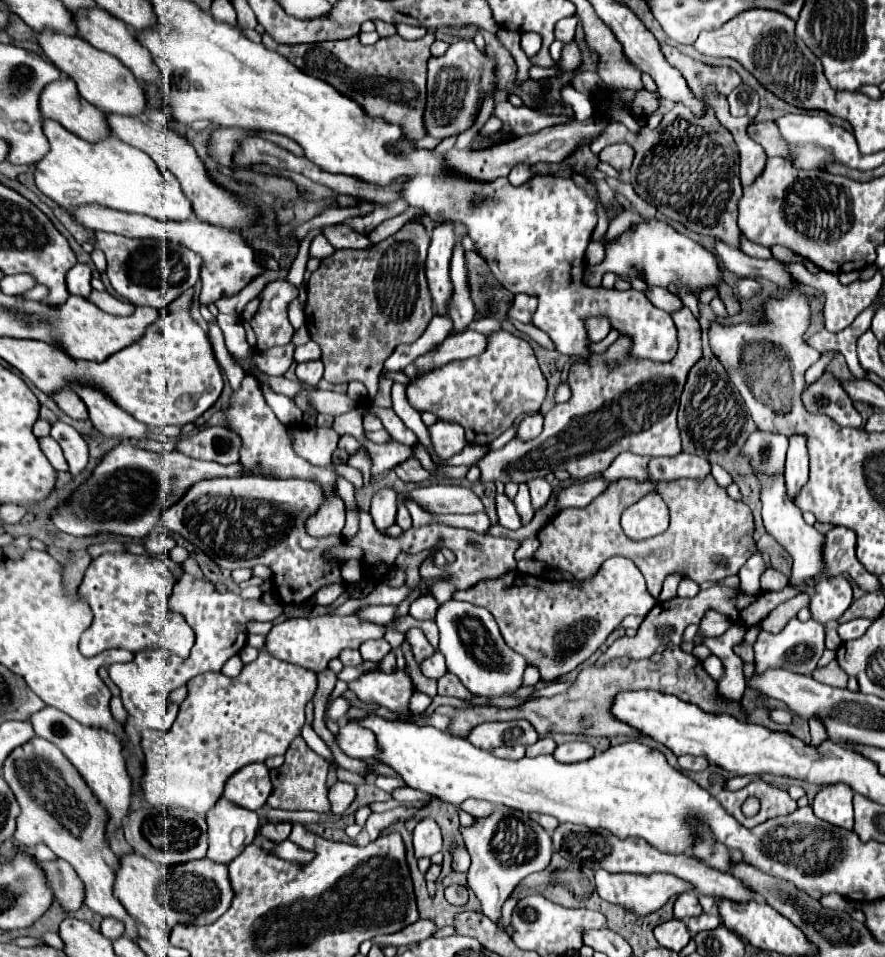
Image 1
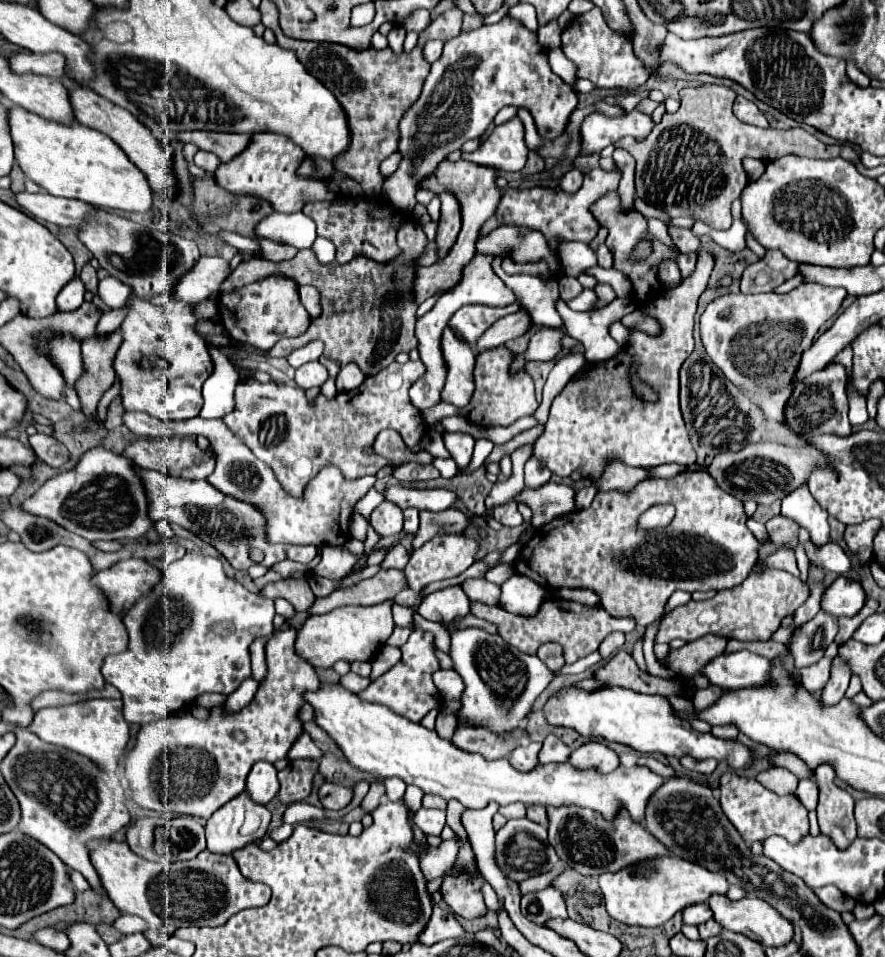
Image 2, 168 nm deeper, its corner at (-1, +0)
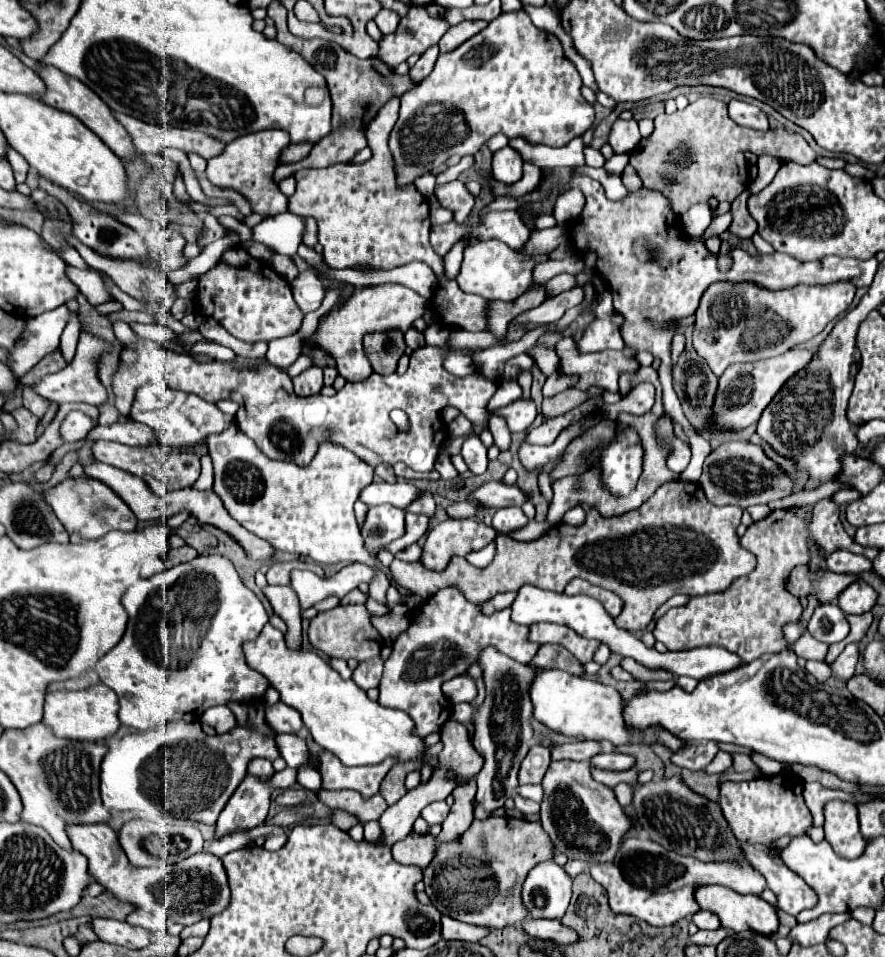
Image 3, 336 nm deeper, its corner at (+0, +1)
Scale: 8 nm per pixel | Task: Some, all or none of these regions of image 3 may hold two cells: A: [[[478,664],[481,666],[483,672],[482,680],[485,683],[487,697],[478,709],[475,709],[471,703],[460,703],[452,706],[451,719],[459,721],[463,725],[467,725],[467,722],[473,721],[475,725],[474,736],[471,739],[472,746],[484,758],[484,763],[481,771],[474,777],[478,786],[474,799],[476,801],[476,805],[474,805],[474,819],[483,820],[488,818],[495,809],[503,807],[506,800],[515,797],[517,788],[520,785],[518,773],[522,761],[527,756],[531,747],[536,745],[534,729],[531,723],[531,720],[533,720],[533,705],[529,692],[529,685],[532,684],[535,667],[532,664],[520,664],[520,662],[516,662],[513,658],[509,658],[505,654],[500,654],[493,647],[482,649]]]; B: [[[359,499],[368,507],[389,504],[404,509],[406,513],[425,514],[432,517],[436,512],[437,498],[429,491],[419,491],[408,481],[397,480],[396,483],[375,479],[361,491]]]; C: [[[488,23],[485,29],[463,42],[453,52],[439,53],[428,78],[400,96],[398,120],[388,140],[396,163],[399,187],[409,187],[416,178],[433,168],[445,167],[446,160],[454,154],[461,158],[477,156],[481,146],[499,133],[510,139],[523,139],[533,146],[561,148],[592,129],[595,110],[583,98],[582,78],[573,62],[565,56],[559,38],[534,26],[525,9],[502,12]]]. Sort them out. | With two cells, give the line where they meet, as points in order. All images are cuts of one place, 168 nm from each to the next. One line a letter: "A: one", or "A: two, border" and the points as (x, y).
A: one
B: two, border (420, 491), (412, 502), (403, 508)
C: one

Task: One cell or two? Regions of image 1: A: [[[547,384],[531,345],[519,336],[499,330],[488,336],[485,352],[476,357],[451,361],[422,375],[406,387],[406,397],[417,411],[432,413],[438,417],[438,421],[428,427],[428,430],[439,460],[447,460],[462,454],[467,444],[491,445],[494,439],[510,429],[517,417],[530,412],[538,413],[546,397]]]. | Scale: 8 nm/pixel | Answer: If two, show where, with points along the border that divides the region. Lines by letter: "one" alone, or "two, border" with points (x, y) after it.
A: two, border (438, 420), (457, 422), (463, 429), (468, 443)

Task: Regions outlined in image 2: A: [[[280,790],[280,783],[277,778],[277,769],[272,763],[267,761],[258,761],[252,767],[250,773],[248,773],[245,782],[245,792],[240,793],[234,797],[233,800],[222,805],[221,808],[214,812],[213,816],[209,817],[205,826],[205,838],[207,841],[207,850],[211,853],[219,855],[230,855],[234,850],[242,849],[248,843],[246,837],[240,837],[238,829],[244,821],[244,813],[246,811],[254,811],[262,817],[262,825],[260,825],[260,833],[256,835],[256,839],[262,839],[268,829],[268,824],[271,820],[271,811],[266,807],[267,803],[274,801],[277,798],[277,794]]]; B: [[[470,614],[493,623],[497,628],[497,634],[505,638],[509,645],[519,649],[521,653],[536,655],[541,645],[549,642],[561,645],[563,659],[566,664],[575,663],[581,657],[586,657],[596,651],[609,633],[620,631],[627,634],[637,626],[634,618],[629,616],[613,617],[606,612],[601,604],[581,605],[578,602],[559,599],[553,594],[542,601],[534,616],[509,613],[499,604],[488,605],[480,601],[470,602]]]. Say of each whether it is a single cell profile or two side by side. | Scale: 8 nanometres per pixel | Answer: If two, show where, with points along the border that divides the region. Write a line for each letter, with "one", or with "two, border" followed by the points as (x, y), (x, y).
A: two, border (245, 792), (256, 803), (265, 806)
B: one

